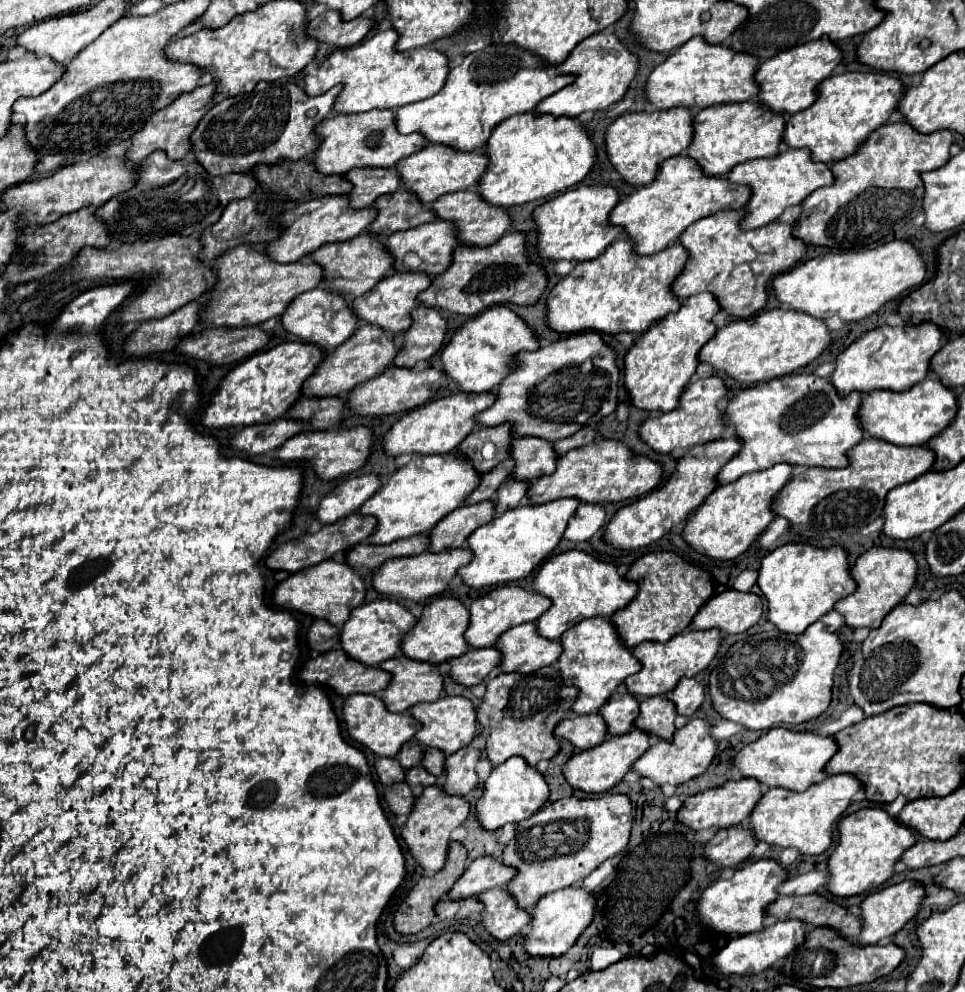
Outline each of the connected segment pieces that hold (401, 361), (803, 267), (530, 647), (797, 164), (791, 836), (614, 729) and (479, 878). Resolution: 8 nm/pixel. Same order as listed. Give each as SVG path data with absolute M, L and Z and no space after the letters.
M417 306L411 310L413 324L407 328L403 346L393 360L393 366L413 368L417 362L429 360L443 348L447 320L441 318L439 310Z
M895 240L877 248L859 252L823 254L807 260L789 272L771 280L771 290L777 300L797 312L805 312L813 318L827 320L839 316L843 322L857 322L877 312L889 300L913 290L925 282L925 262L905 240Z
M533 622L505 630L495 642L495 648L501 652L499 668L501 672L519 672L531 674L543 666L553 664L563 650L559 650L559 640L547 640L537 634Z
M781 150L775 158L747 160L743 164L737 164L725 178L733 184L751 186L751 198L743 206L743 230L755 230L773 222L785 208L803 202L803 198L807 198L817 188L831 186L833 182L829 166L821 162L807 162L807 154L803 154L803 150Z
M851 774L829 776L819 784L813 784L805 792L791 790L767 790L755 804L749 816L749 828L757 842L767 842L779 848L797 848L801 854L817 856L831 846L833 822L845 812L851 796L861 790L861 782Z
M615 690L607 700L607 704L603 704L599 714L605 720L609 734L621 736L633 728L633 722L639 716L639 702L633 694L625 690Z
M483 856L473 860L467 866L461 878L449 888L447 898L463 900L463 898L481 894L483 890L489 890L489 888L503 888L513 876L515 876L515 870L511 870L509 866L503 866L503 862L491 856Z

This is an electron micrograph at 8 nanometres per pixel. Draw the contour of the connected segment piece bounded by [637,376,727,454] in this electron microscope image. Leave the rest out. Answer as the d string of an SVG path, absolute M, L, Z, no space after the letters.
M709 376L709 378L695 380L695 382L691 380L687 388L683 390L683 394L679 396L679 406L675 410L643 420L643 424L637 428L639 438L651 450L659 454L669 454L673 450L685 450L685 448L721 438L725 430L725 422L723 422L723 412L719 412L717 408L717 402L725 398L725 394L727 394L727 388L719 376Z

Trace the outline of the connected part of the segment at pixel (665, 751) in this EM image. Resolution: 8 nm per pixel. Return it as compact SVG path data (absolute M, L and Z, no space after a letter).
M701 718L691 720L689 724L679 728L669 742L661 740L655 746L647 748L647 752L639 760L633 762L631 770L643 778L649 778L655 786L663 786L663 784L679 786L695 776L703 774L709 768L709 764L713 762L715 752L717 752L717 742L709 736L709 730L711 730L711 726L705 720L701 720Z

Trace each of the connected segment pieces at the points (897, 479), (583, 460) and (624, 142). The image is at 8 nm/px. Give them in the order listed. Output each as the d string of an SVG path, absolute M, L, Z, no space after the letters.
M865 436L863 442L853 446L847 452L847 458L847 468L803 468L801 472L795 472L775 496L771 510L775 516L783 516L789 522L789 530L793 532L795 542L807 542L817 548L837 546L843 534L853 534L881 516L889 490L915 480L933 466L933 452L925 446L903 448L871 436Z
M595 440L587 446L575 448L557 460L557 468L549 476L529 484L527 498L531 504L545 504L557 498L577 498L587 504L607 504L623 502L629 498L639 498L661 484L663 468L649 460L647 456L635 456L627 446L615 440Z
M665 110L665 114L623 114L613 124L609 124L605 130L605 152L611 166L619 172L621 180L635 188L651 182L651 178L655 178L659 162L681 154L691 144L691 118L691 110Z

